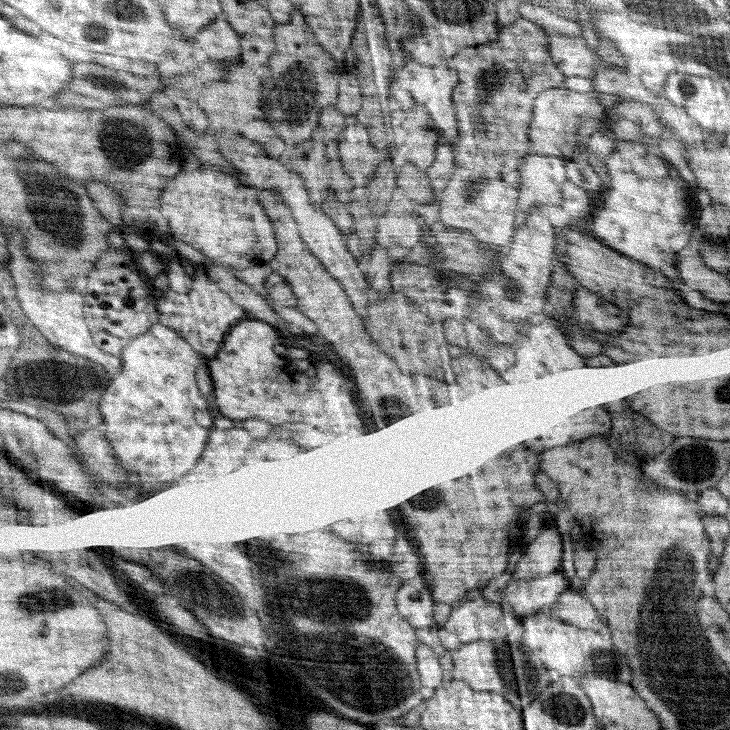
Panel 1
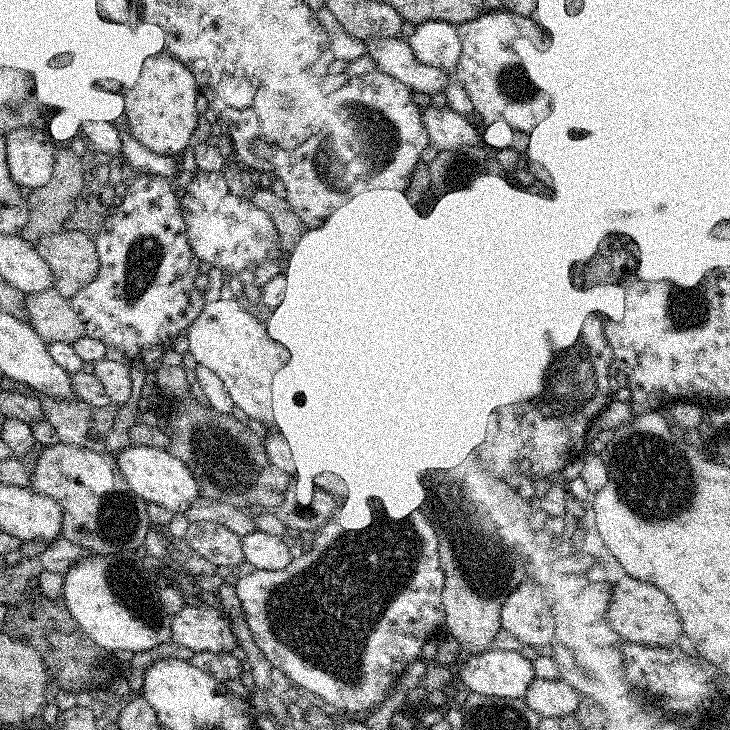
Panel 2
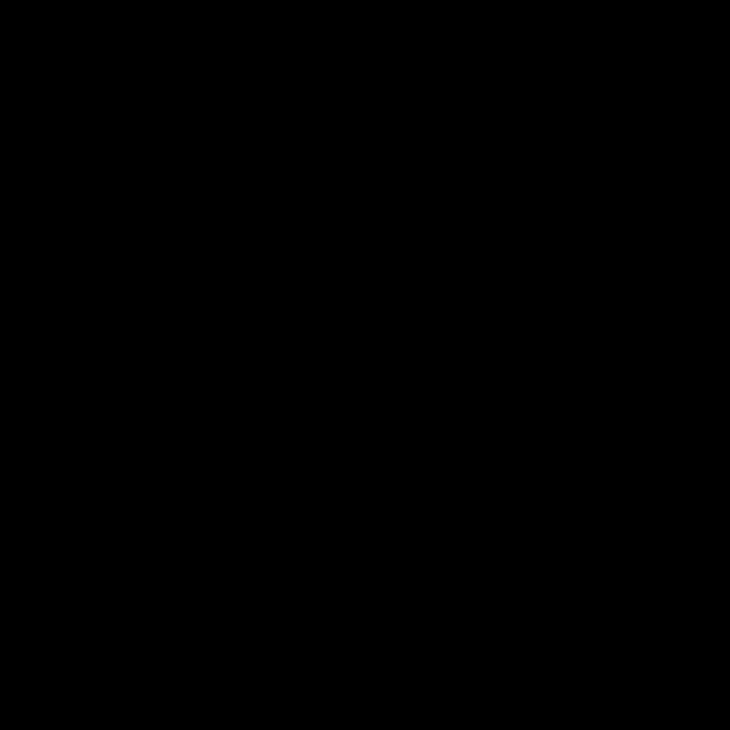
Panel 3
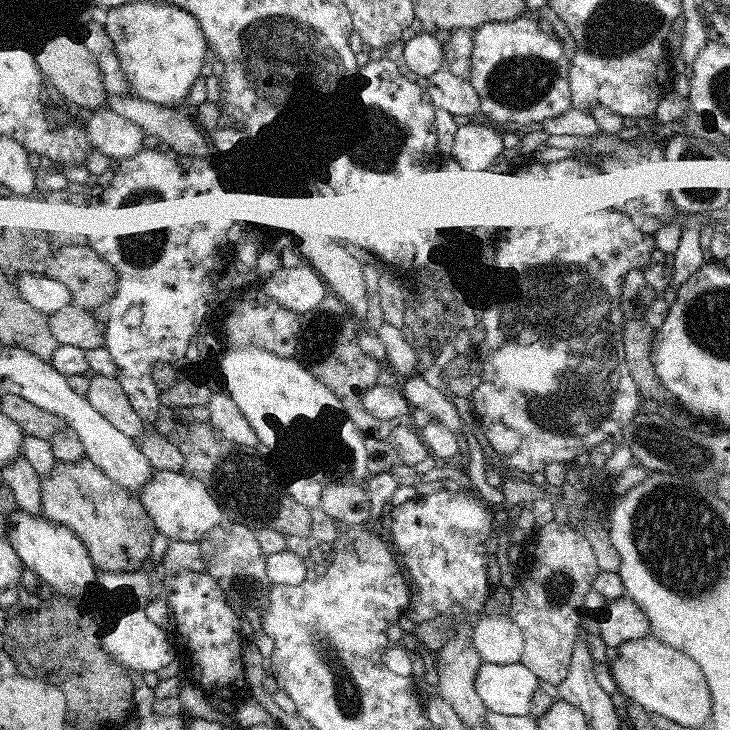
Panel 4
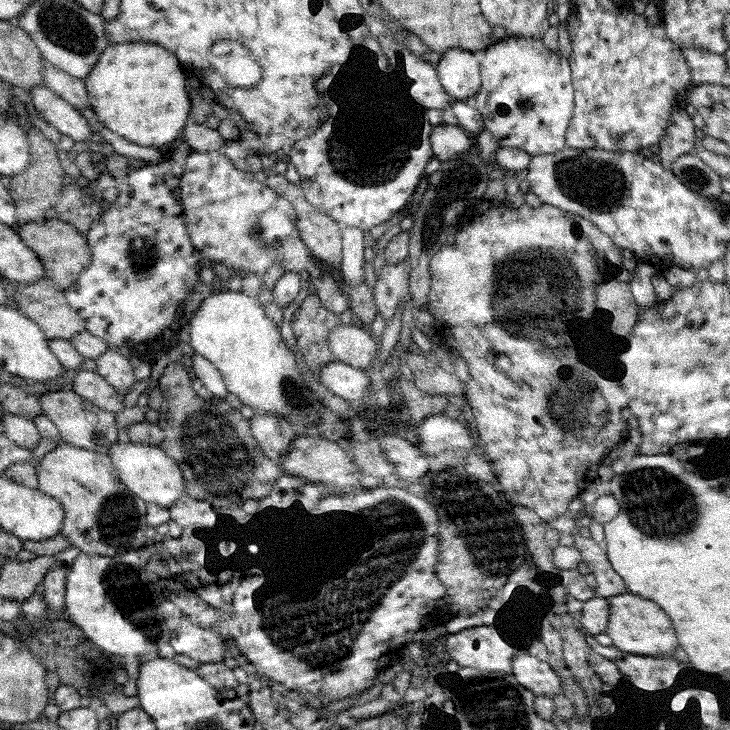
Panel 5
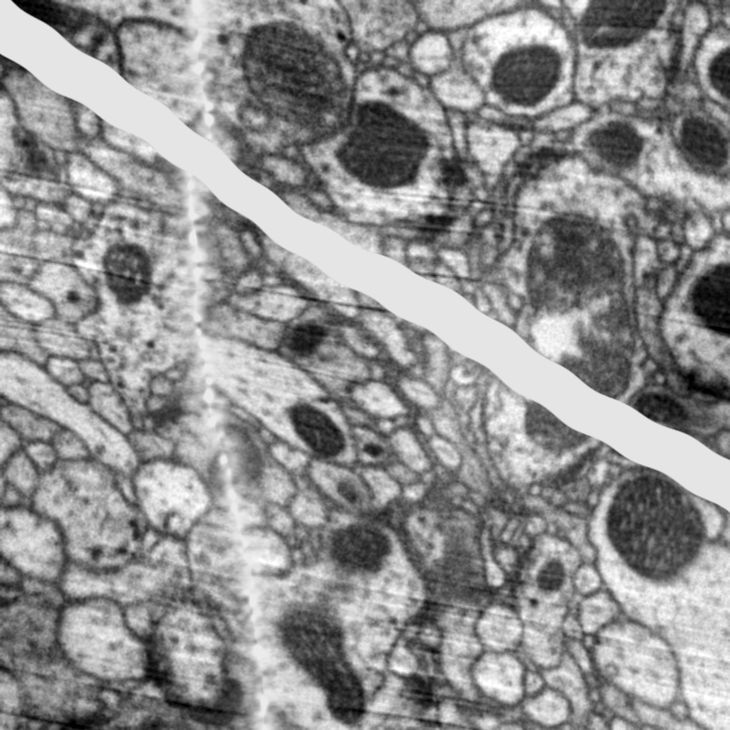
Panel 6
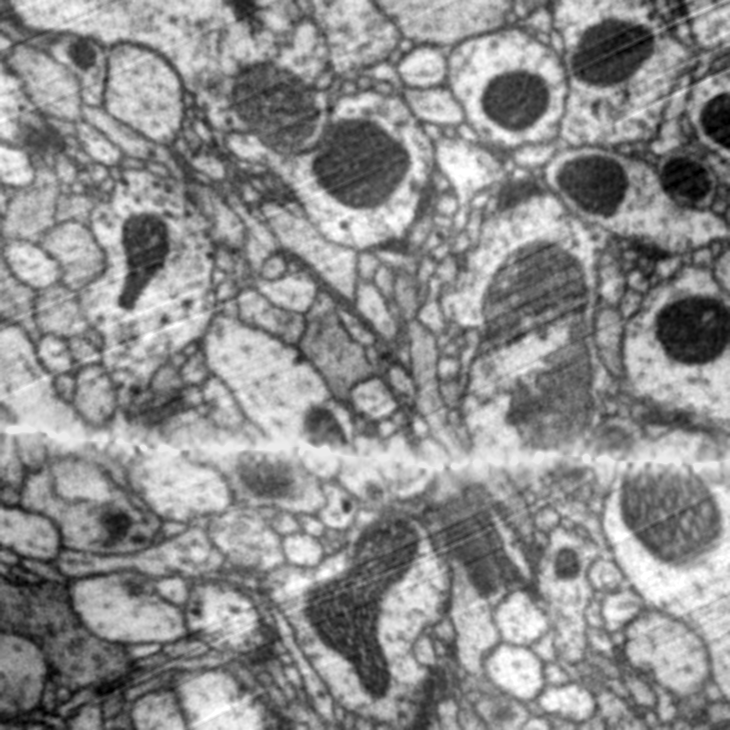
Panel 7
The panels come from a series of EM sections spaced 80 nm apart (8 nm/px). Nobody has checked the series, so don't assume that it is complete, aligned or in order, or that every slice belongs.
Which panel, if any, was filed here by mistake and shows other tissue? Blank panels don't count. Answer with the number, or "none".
1

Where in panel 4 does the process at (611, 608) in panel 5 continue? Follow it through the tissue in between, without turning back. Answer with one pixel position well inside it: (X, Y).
(670, 683)

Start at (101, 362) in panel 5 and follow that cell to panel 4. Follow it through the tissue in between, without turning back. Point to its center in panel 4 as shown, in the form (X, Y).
(107, 396)

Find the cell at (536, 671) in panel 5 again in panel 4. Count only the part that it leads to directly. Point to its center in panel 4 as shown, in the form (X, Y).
(564, 723)

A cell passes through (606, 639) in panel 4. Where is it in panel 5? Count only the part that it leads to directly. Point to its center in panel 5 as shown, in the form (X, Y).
(595, 617)

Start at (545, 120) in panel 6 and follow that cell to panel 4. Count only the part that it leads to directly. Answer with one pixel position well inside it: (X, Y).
(573, 123)

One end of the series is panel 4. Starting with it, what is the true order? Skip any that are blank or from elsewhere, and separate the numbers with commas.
4, 6, 7, 2, 5

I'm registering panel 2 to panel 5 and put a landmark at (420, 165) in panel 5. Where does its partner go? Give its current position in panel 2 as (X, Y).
(409, 151)

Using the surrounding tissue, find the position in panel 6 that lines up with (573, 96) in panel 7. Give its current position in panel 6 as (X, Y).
(583, 61)

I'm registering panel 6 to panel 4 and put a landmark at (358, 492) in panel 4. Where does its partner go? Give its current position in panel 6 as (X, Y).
(357, 483)

